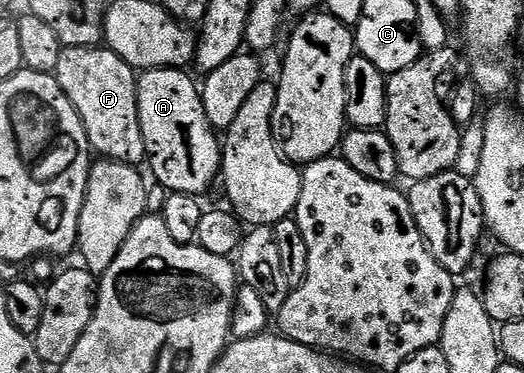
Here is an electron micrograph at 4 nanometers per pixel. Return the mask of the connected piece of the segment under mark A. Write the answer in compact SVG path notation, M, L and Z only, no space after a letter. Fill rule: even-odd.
M146 69L138 76L139 123L143 127L145 156L155 171L159 186L169 193L202 195L212 187L213 180L218 180L223 145L203 111L198 82L193 82L187 74L185 69Z

